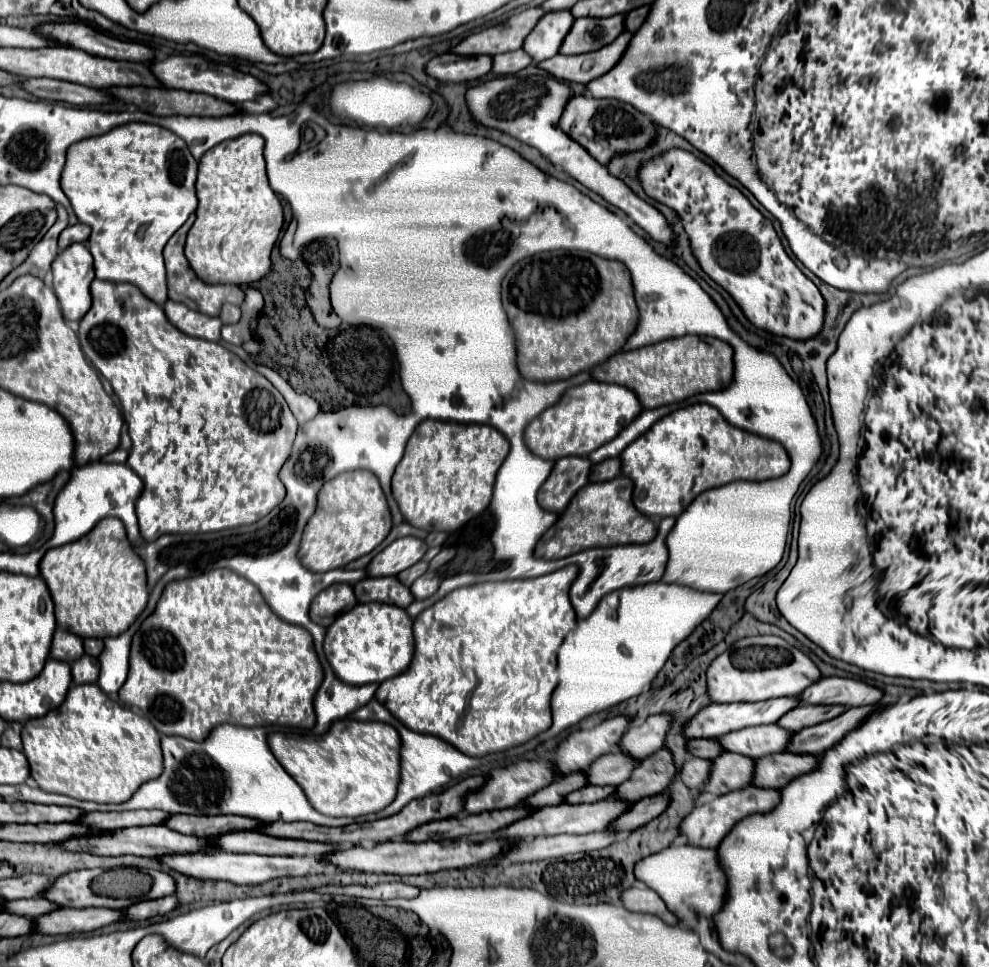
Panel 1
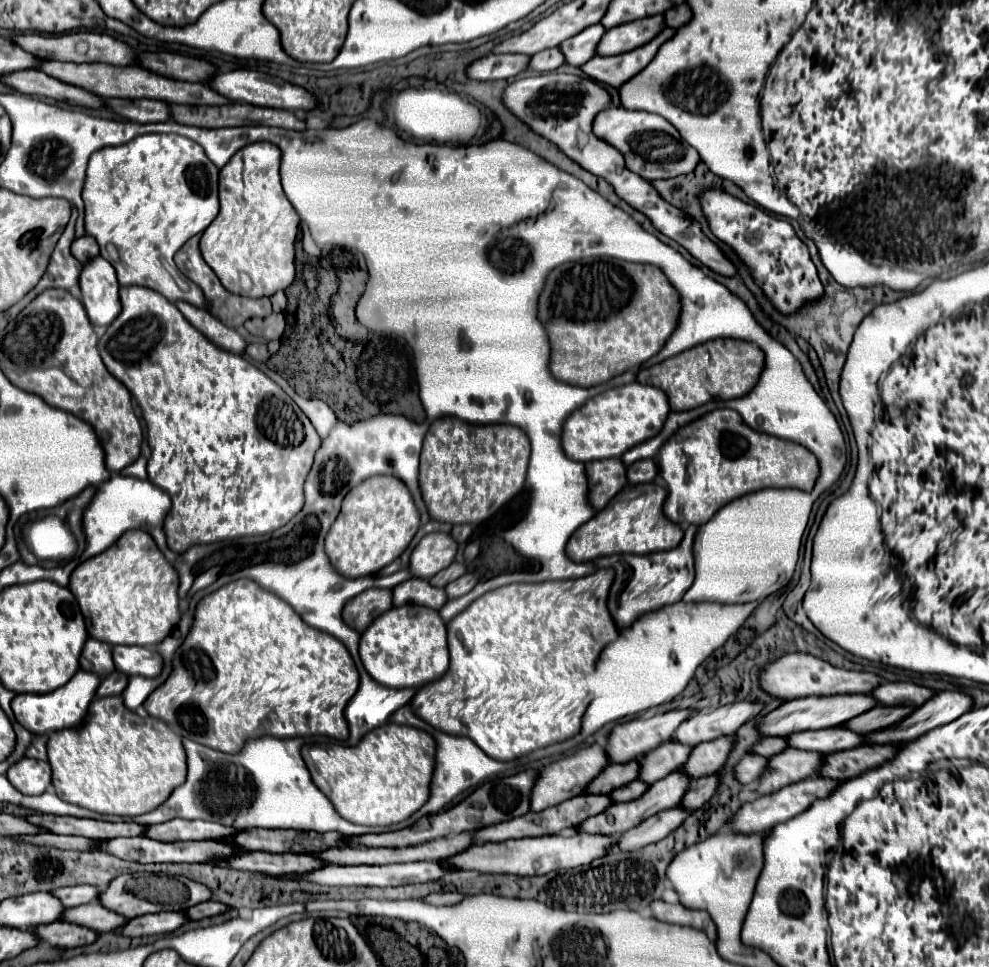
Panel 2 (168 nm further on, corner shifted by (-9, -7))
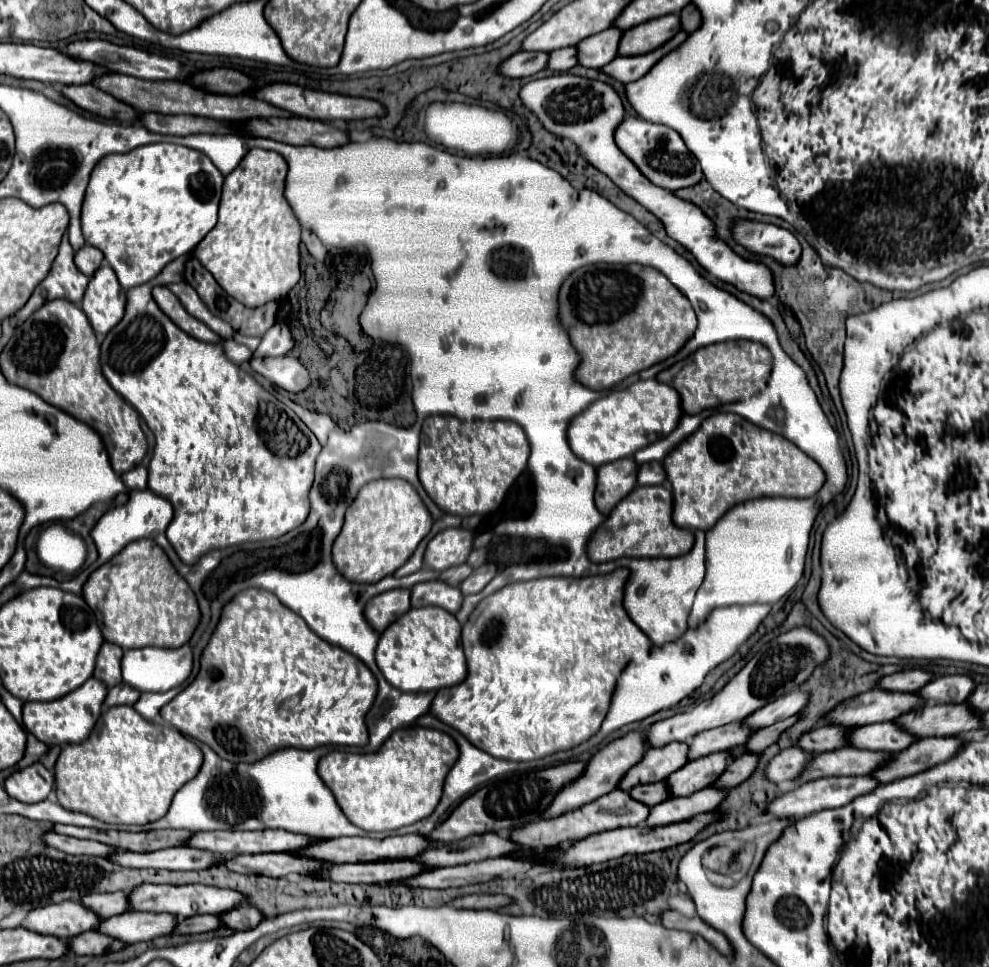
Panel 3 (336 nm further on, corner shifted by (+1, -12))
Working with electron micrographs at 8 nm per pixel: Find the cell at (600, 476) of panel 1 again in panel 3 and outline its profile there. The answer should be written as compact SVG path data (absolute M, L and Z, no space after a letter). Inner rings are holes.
M644 463L640 465L638 485L660 485L666 481L666 471L662 463Z

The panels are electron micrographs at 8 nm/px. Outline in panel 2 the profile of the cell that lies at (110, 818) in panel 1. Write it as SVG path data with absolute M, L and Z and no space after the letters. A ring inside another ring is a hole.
M174 818L162 824L152 824L148 826L148 834L154 840L160 842L176 842L176 840L208 840L208 838L224 838L234 834L234 828L220 826L216 822L206 822L206 820L182 820Z

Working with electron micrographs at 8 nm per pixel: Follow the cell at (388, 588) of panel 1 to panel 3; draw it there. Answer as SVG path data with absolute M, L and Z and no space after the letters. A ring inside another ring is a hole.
M426 581L412 587L412 607L436 605L450 613L460 611L464 595L458 587L450 587L446 581Z

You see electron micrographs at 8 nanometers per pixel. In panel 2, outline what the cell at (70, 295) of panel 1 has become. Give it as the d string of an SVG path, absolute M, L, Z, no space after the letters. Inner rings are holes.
M96 256L92 262L84 264L78 286L90 322L94 326L110 326L110 322L120 314L118 280L110 262Z

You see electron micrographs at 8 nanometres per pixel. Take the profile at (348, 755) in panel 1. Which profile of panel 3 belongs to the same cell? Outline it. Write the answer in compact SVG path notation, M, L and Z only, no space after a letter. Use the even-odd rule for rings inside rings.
M414 725L414 731L406 731L406 735L412 733L410 739L400 737L400 733L394 733L378 753L358 755L332 751L320 759L320 777L334 793L346 817L360 829L394 831L432 815L442 797L446 771L458 759L458 745L438 729Z

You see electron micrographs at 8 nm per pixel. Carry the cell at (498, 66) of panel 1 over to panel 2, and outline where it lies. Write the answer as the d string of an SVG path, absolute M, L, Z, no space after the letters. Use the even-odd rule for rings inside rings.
M548 48L542 52L536 52L534 56L530 56L530 64L528 70L532 72L550 72L556 70L558 66L564 64L564 56L560 54L558 48Z

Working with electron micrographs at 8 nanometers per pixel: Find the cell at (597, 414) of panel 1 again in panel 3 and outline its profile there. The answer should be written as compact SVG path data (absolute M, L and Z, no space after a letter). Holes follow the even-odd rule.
M656 379L638 381L622 391L612 391L610 395L594 401L586 411L574 417L568 429L568 443L580 459L600 467L602 463L632 457L642 447L662 439L662 435L670 435L682 415L682 403L670 385Z

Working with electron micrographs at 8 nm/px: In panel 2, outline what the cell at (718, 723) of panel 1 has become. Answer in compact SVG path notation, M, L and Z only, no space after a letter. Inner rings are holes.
M836 694L836 696L808 696L808 698L798 698L780 704L778 708L766 712L758 720L758 732L760 736L786 736L790 732L800 732L800 730L820 730L820 728L834 728L870 708L874 708L876 702L868 694Z

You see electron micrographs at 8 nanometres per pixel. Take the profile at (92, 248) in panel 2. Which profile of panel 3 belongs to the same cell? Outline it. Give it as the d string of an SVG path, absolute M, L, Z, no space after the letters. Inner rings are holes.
M84 245L80 251L76 251L76 257L74 257L74 263L76 267L86 275L86 277L92 277L96 273L96 269L102 265L104 261L104 255L100 249L92 247L92 245Z

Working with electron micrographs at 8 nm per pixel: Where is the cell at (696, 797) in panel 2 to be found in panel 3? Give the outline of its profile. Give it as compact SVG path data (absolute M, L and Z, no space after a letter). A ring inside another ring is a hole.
M744 753L744 755L738 755L730 765L728 769L720 775L720 779L714 783L714 787L724 787L724 789L732 789L736 785L740 785L742 781L746 781L754 769L758 767L758 755L756 753Z

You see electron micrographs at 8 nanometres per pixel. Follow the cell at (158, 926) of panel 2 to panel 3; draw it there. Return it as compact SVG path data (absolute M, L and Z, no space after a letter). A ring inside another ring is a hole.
M194 915L188 919L182 919L178 925L178 933L206 933L206 931L216 931L224 927L222 919L216 915Z

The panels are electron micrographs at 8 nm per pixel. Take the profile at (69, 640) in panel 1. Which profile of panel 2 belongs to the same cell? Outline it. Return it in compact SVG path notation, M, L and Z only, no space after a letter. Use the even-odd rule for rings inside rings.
M88 638L88 642L84 644L84 650L80 654L80 668L94 672L98 676L110 674L114 670L110 646L104 642L98 642L94 638Z

